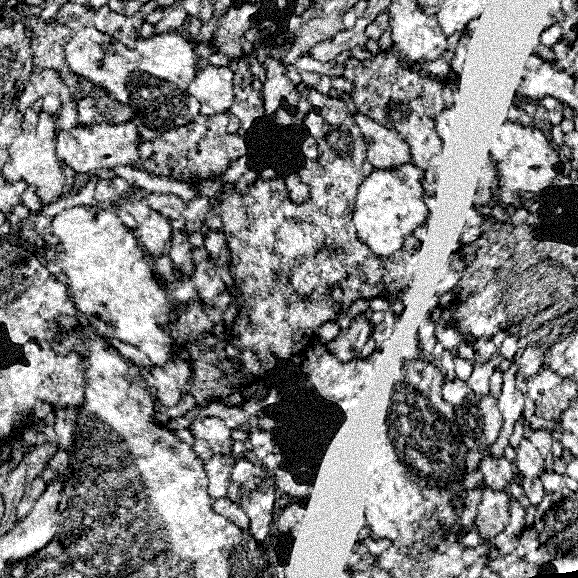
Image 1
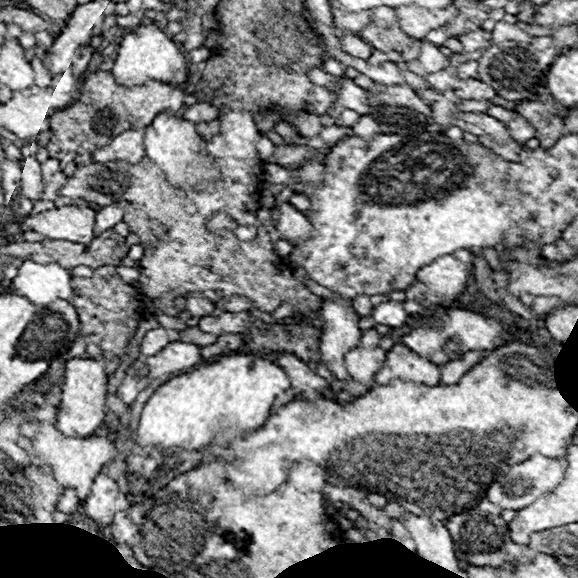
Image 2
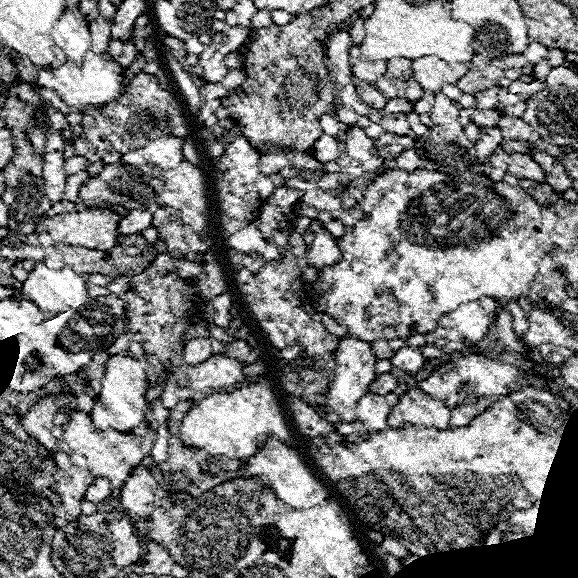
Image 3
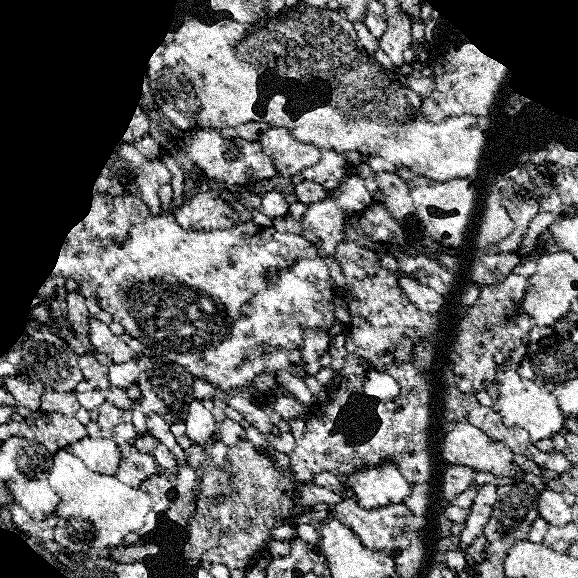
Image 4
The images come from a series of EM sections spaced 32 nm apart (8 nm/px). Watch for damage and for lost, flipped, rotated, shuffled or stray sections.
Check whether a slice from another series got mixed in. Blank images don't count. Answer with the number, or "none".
none

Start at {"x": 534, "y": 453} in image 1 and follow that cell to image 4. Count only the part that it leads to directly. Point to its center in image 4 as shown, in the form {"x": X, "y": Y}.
{"x": 117, "y": 394}

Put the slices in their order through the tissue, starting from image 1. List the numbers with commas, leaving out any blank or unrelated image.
1, 2, 3, 4

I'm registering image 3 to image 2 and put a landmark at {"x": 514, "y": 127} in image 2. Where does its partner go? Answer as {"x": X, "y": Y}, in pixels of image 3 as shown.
{"x": 554, "y": 175}

